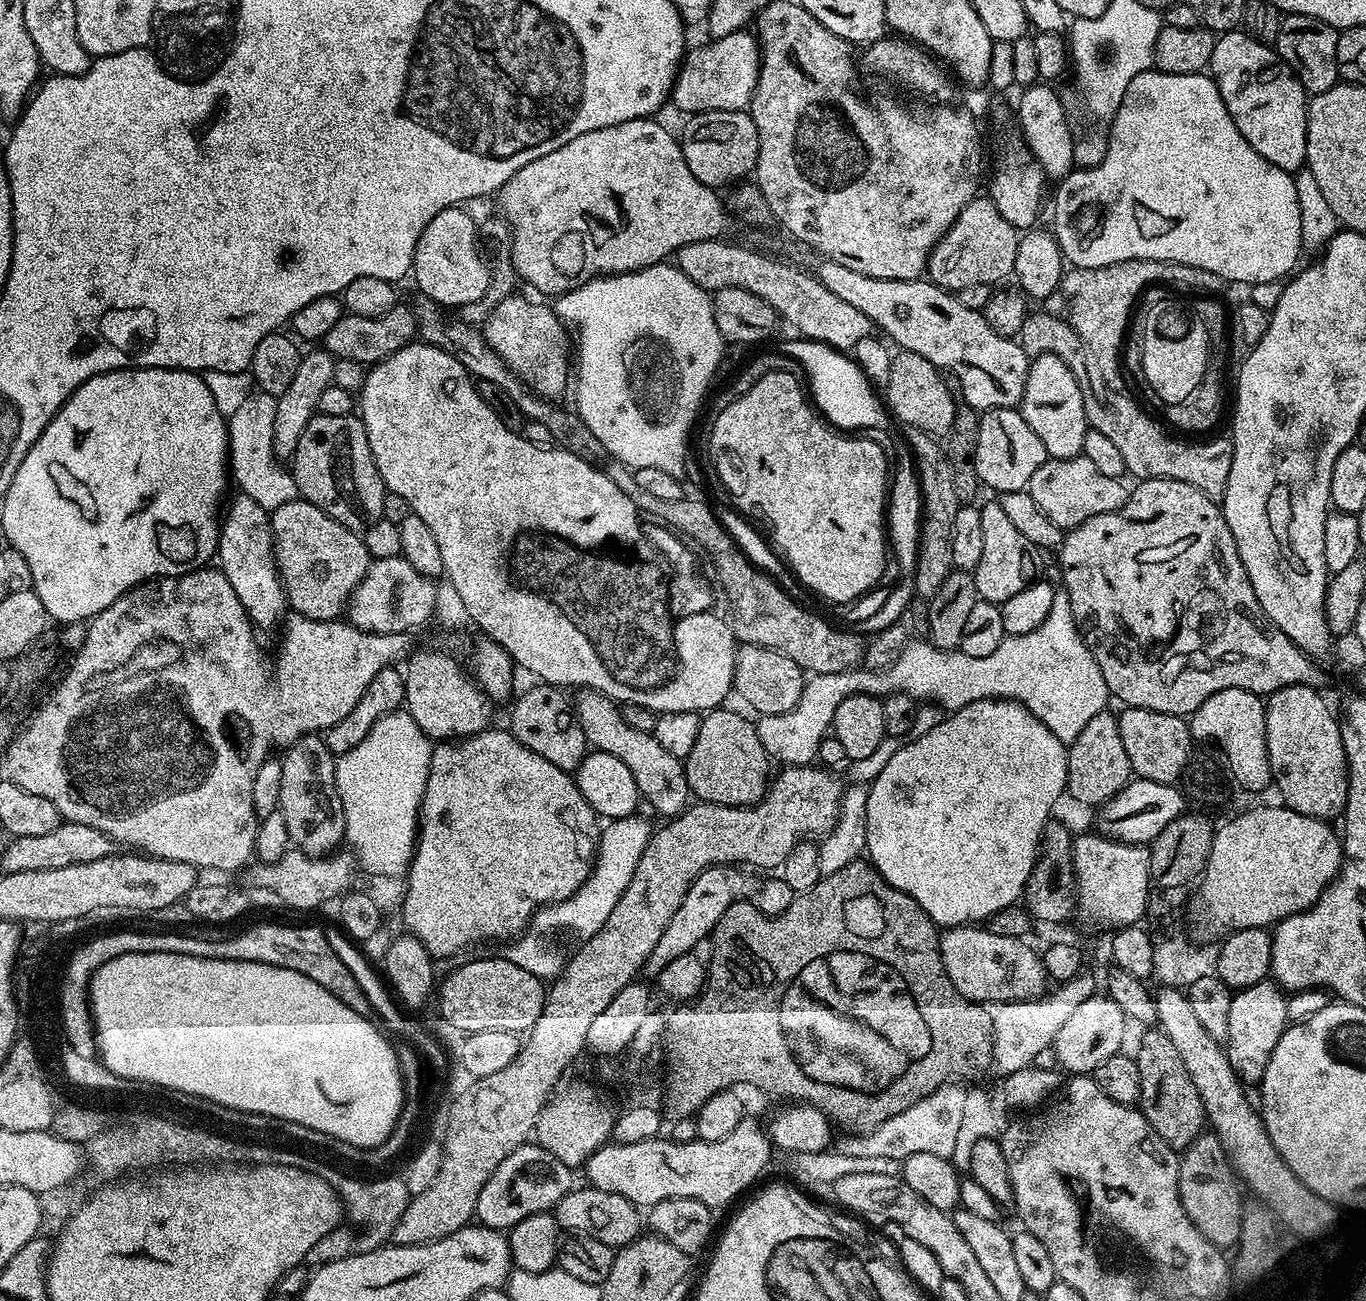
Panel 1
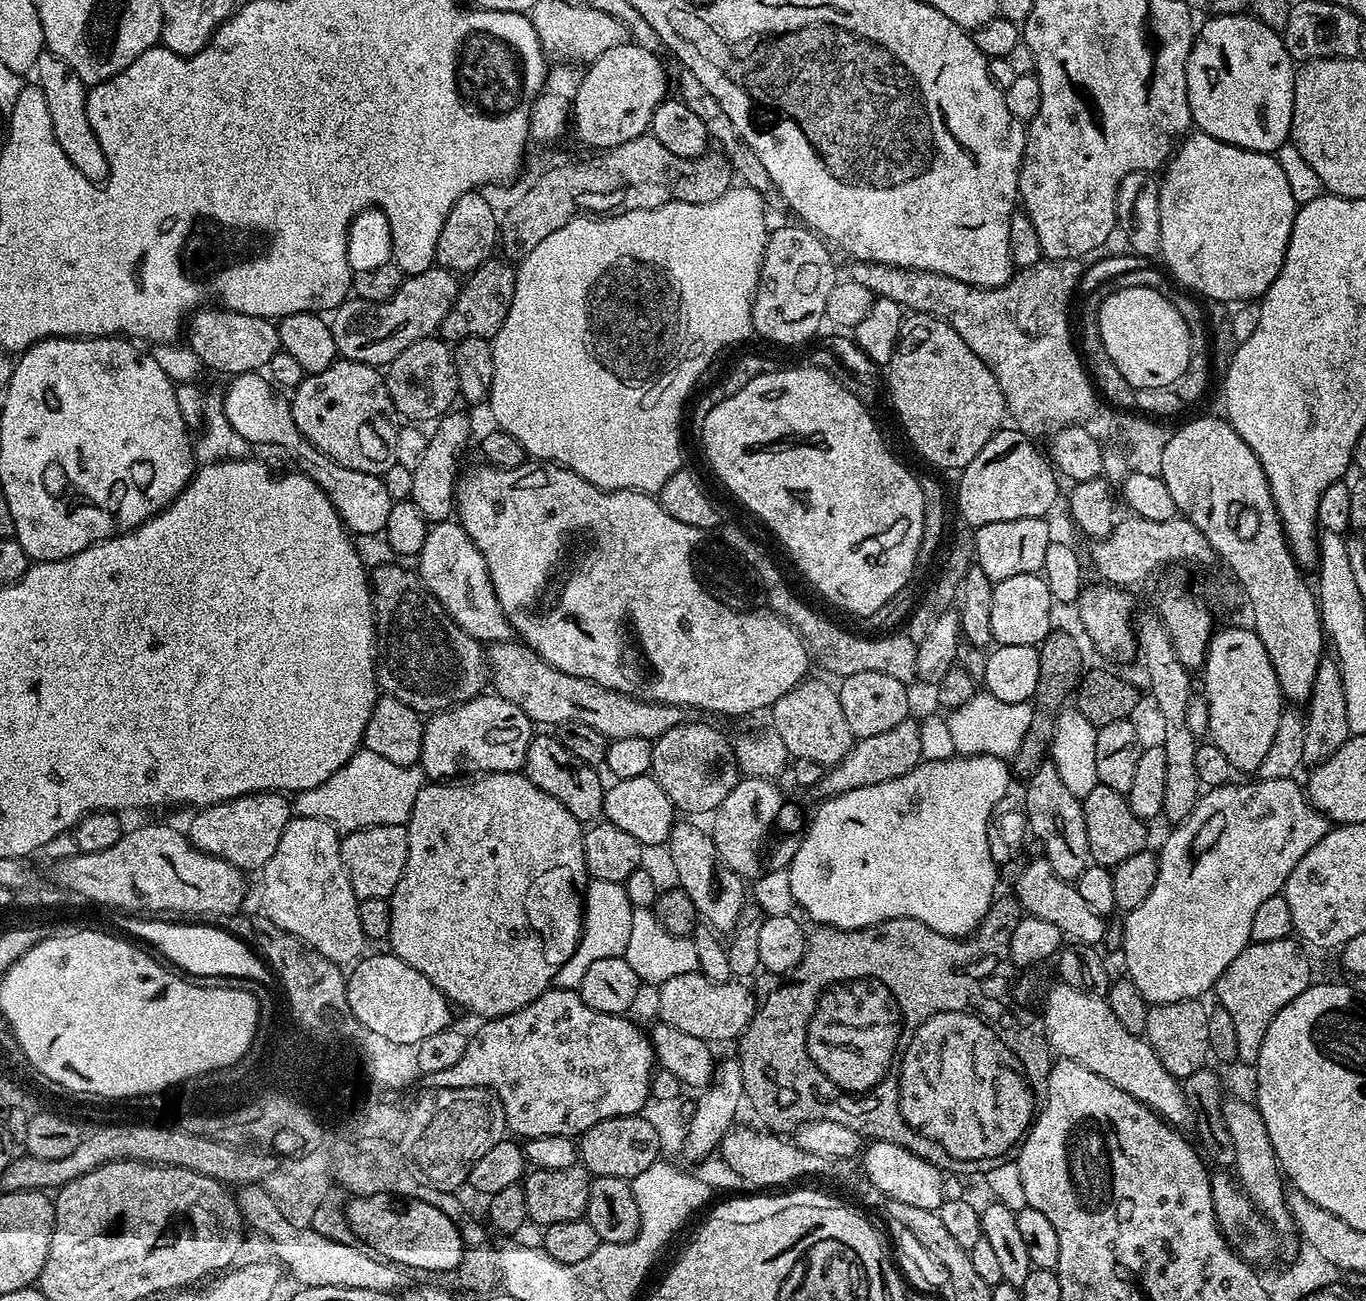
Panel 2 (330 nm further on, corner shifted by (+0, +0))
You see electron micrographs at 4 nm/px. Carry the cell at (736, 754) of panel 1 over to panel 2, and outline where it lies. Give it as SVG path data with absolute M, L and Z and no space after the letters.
M685 722L666 730L654 741L652 746L653 780L666 790L673 809L677 813L705 812L711 814L716 807L734 790L742 778L740 767L736 764L736 755L732 753L733 741L727 740L712 724L691 724Z

